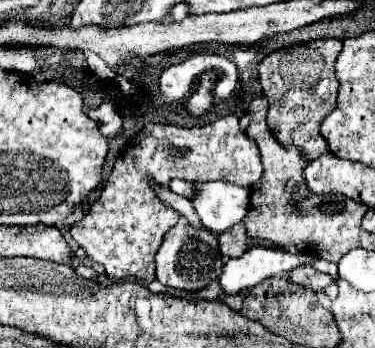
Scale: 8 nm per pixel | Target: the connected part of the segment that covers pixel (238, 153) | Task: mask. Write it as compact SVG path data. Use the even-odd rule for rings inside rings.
M233 115L221 117L215 123L203 127L175 127L163 123L147 123L141 131L133 135L133 139L121 149L121 155L115 161L111 177L107 179L107 187L103 187L99 199L91 205L89 213L71 225L69 233L75 243L87 253L87 257L105 267L105 275L111 281L125 281L127 277L135 277L137 281L155 281L155 255L161 247L161 239L177 223L181 217L179 211L167 207L157 193L151 191L151 179L161 185L169 187L171 179L197 179L197 181L229 181L249 189L261 177L261 159L257 145L239 129L239 121Z

